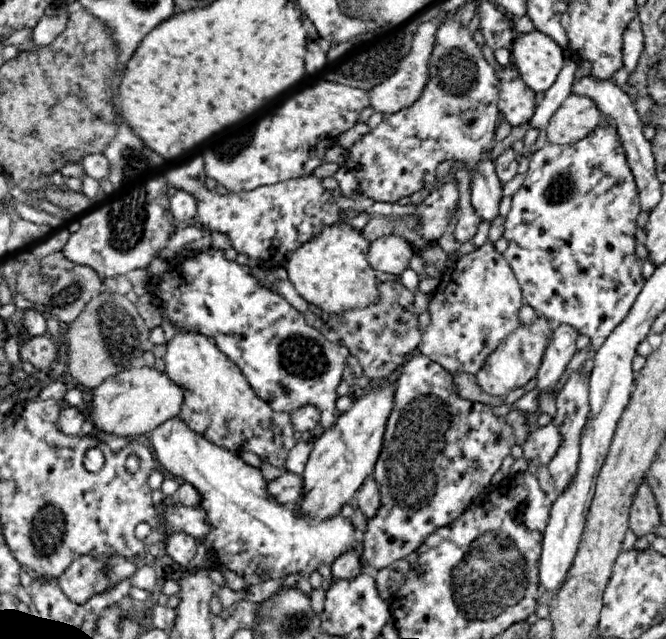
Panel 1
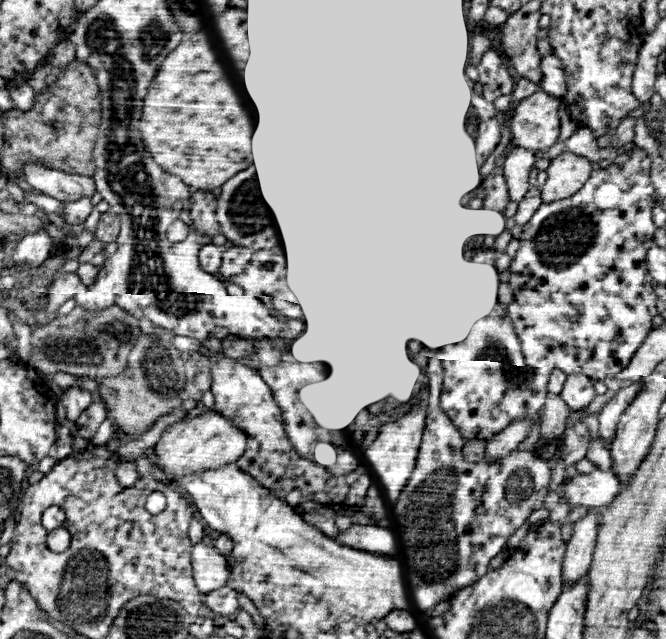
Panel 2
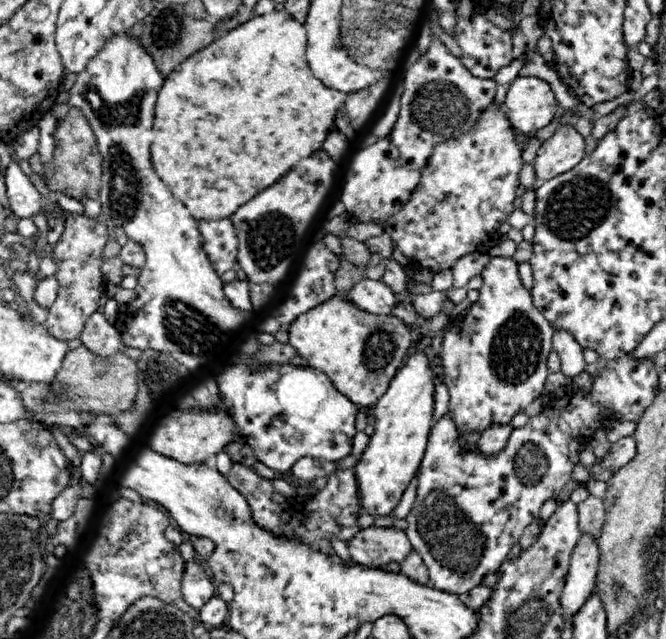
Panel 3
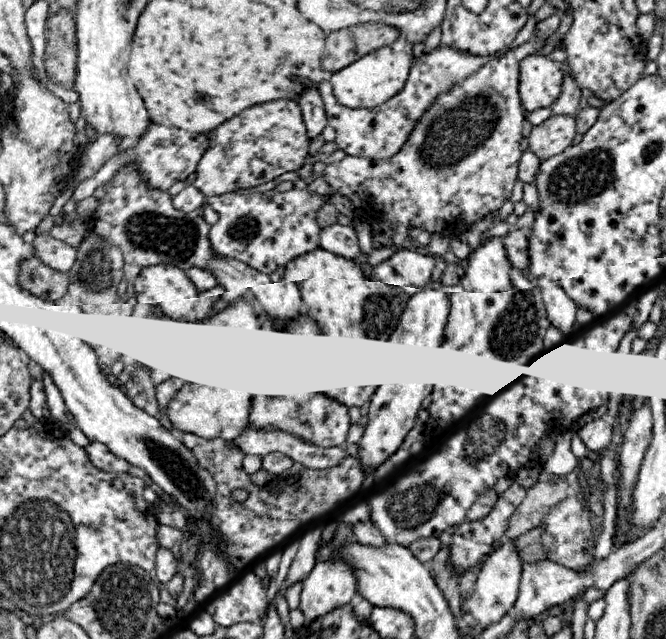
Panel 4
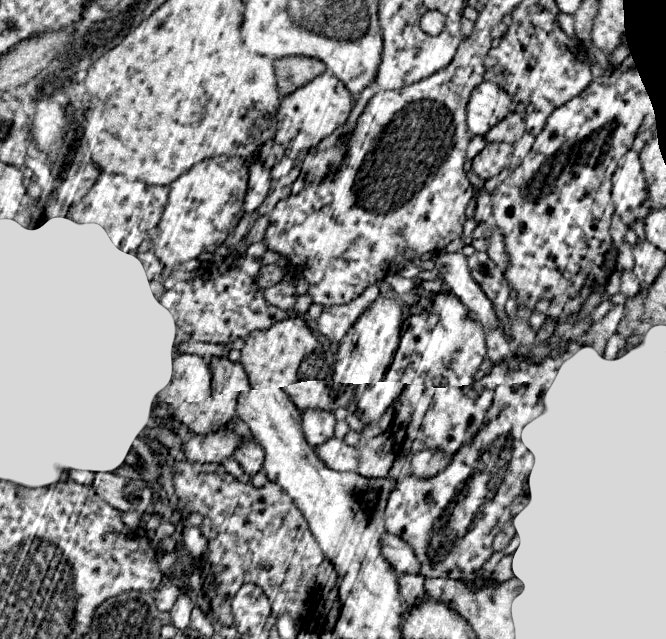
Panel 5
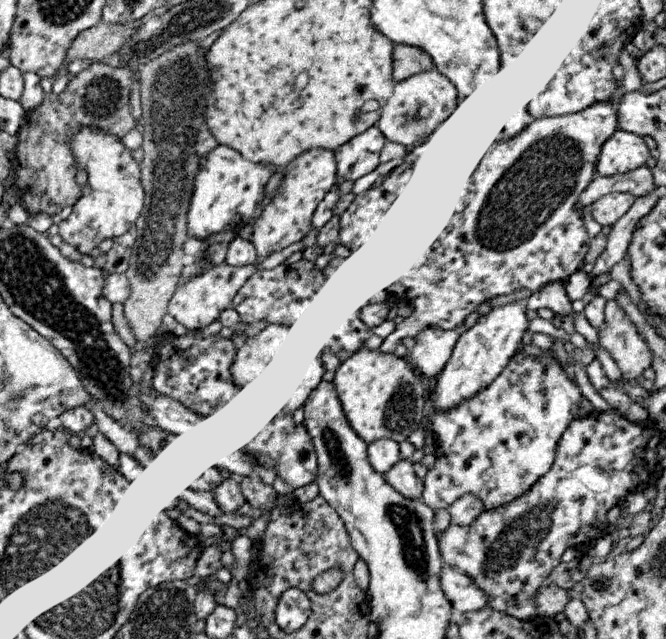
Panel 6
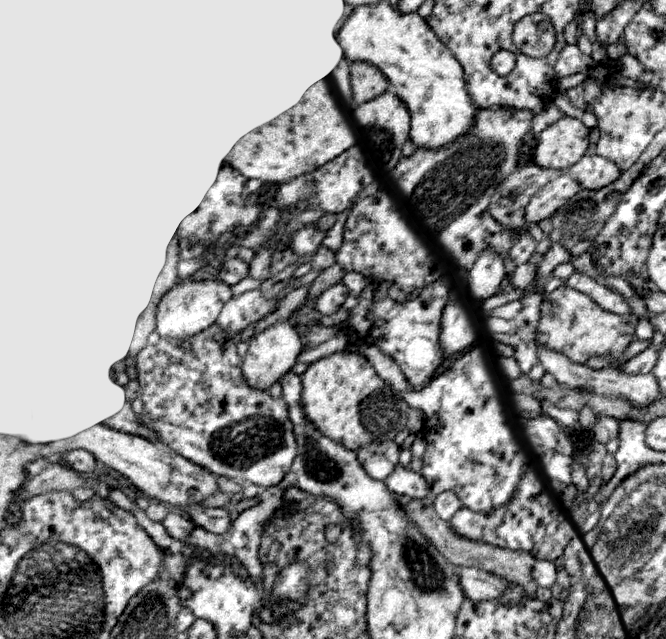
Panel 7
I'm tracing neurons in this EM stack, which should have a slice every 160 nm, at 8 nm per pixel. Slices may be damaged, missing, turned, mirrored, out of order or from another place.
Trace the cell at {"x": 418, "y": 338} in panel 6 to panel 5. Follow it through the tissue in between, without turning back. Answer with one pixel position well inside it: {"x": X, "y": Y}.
{"x": 334, "y": 322}

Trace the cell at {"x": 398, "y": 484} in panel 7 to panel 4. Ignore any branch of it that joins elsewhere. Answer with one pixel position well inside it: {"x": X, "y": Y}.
{"x": 256, "y": 442}

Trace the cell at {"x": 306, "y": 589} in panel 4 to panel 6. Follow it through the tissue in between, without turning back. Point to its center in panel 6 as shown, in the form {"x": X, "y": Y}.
{"x": 409, "y": 616}

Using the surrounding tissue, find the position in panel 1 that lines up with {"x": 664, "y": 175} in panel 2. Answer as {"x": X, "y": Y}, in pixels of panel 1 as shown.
{"x": 663, "y": 122}

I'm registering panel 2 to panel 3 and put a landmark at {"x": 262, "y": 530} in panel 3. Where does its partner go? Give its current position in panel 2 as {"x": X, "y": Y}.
{"x": 279, "y": 524}

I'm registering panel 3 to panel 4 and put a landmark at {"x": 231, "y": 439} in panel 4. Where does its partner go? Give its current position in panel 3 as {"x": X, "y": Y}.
{"x": 241, "y": 451}

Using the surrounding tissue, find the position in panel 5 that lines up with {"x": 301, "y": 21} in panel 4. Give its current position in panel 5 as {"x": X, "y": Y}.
{"x": 243, "y": 57}

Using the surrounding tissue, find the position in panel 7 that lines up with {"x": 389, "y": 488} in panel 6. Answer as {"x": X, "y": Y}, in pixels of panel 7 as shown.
{"x": 378, "y": 479}

